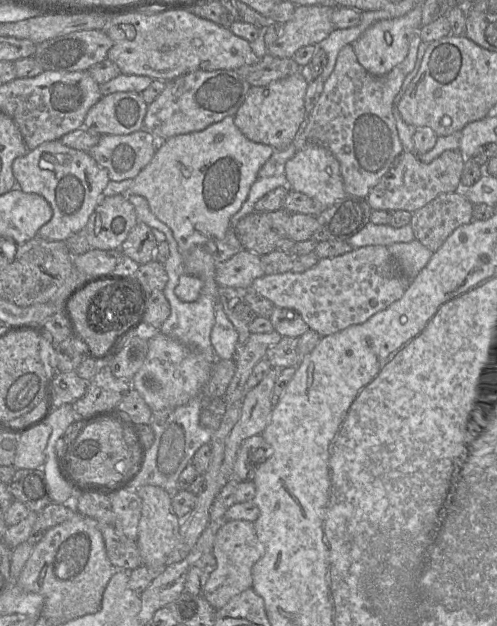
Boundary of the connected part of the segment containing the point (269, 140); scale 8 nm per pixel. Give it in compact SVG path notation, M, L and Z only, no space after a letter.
M302 73L273 81L267 86L252 87L234 116L234 123L249 140L283 150L295 139L305 116L308 80Z

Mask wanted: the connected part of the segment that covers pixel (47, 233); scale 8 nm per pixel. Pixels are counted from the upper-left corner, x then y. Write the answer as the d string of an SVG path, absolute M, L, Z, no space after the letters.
M60 140L48 141L33 150L28 150L24 156L13 161L12 171L16 179L15 188L25 193L42 196L52 208L52 218L38 230L36 235L46 241L66 241L71 235L83 231L103 196L103 190L110 181L108 171L99 166L87 152L70 148L62 144Z

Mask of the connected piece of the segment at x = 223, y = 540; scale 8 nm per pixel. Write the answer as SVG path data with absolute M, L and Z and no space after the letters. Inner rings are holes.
M246 520L223 521L218 525L212 554L216 559L216 568L210 574L202 596L215 610L219 610L236 595L253 589L253 567L262 557L262 544L254 523Z

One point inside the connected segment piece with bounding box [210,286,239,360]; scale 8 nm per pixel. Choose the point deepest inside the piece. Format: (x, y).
(224, 336)

